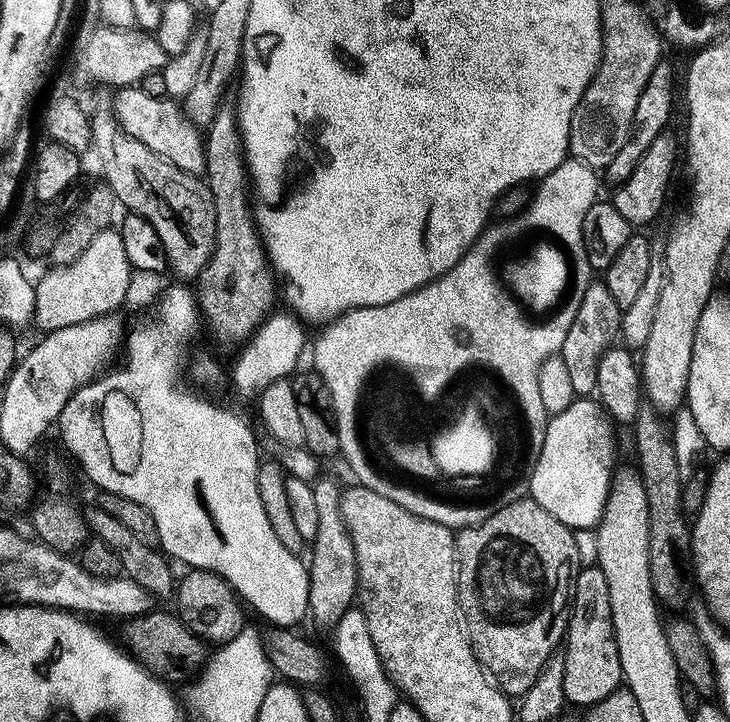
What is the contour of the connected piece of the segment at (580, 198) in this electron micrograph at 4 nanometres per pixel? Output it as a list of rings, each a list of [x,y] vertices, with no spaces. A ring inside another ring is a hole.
[[[565,158],[553,172],[546,174],[533,191],[532,203],[522,213],[523,226],[533,226],[537,232],[554,234],[558,244],[565,248],[568,258],[576,261],[576,294],[579,298],[594,281],[594,273],[586,258],[586,248],[582,238],[582,222],[586,222],[586,213],[590,206],[598,202],[601,177],[597,169],[586,166],[580,160]],[[597,176],[597,177],[596,177]]]

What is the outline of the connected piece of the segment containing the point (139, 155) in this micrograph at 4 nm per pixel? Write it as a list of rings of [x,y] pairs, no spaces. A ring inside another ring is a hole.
[[[111,107],[91,113],[92,148],[100,155],[103,179],[121,199],[129,213],[138,215],[158,230],[173,273],[197,277],[212,257],[216,242],[216,203],[200,176],[190,174],[142,146],[116,119]]]

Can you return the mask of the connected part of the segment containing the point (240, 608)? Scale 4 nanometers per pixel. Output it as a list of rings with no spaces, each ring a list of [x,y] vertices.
[[[194,568],[185,571],[185,576],[179,577],[174,589],[174,601],[176,600],[175,611],[178,613],[184,625],[201,640],[212,646],[219,646],[238,638],[246,627],[244,620],[245,605],[235,588],[223,580],[217,572],[207,572],[201,568]]]

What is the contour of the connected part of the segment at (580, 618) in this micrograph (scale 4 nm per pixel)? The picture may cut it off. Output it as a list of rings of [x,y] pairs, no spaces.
[[[597,566],[582,568],[575,573],[570,589],[568,631],[562,644],[565,656],[564,698],[569,705],[591,706],[621,687],[622,666],[614,638],[610,586],[606,586],[606,574]]]

